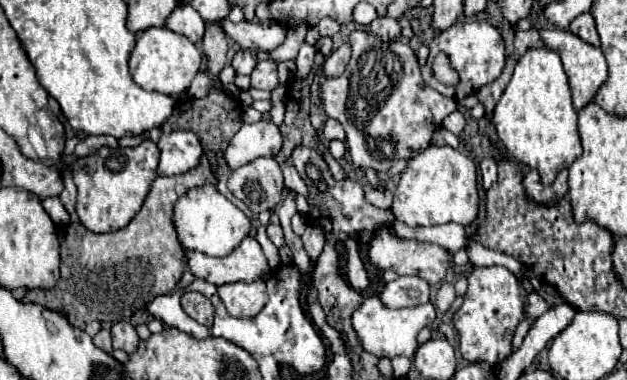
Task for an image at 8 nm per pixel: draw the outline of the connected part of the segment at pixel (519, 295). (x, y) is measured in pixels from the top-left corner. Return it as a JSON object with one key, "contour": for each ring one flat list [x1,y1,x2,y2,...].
{"contour":[[499,265,475,267,467,281,469,287,463,297,463,305,453,317,455,329,459,333,459,351,463,359,471,363,501,363,511,355,511,339,517,325,523,321,523,301,527,299,527,291,519,285,517,277,509,269]]}

